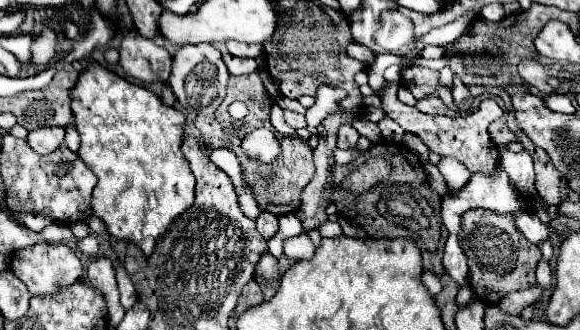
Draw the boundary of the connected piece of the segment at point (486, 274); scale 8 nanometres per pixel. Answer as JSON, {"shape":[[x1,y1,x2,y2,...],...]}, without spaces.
{"shape":[[471,210,463,214,458,241,469,258,471,288,479,300,485,300,487,306,499,304,499,300,509,292,527,288,535,282,535,268,541,252,535,244,529,244,505,216,485,210]]}

